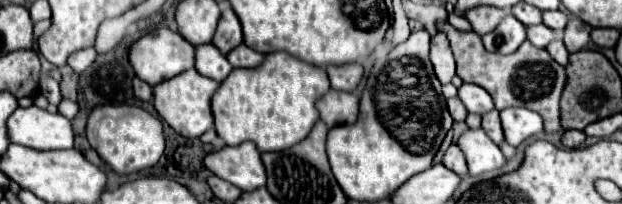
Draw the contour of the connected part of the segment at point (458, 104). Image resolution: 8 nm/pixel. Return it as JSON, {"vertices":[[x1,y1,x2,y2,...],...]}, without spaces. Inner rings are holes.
{"vertices":[[449,98,447,106,449,106,449,112,451,112,455,122,461,122,461,120,467,118,467,110,465,110,465,106,463,106,463,102,459,98]]}

